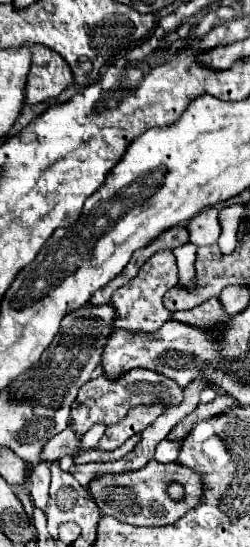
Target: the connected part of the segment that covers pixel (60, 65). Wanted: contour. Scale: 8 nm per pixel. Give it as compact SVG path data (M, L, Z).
M32 45L32 67L26 77L26 101L30 105L58 97L72 81L70 65L56 51Z

